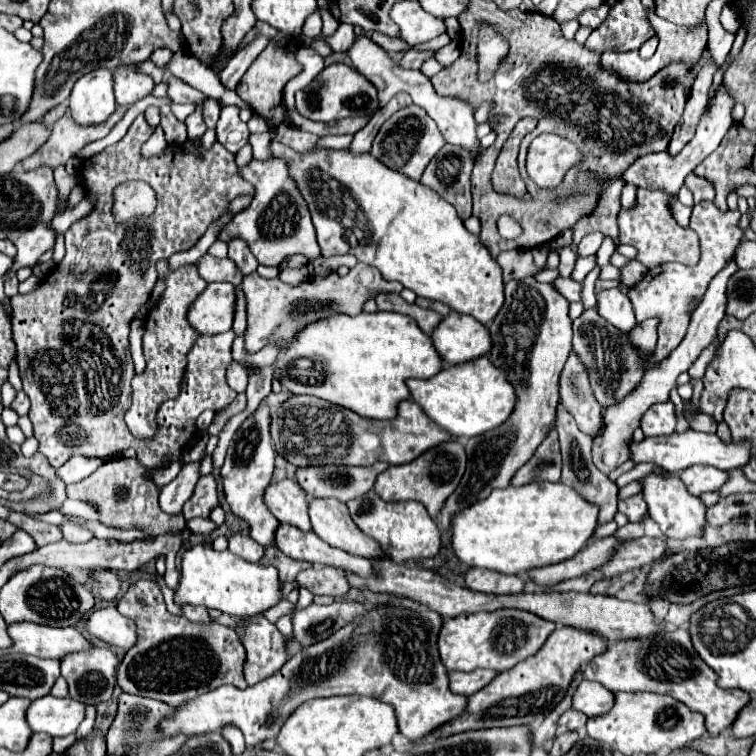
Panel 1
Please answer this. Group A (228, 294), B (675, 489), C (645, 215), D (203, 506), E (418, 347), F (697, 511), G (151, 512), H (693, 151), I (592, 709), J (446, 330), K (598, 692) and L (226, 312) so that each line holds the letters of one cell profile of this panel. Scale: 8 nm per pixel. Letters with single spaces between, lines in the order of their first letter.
A L
B F
C
D
E
G
H
I K
J

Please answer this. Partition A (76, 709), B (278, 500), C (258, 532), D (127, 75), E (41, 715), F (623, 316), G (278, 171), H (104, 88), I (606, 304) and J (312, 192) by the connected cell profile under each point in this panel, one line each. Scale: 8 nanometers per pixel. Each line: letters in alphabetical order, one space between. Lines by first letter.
A E
B
C
D
F I
G
H
J

